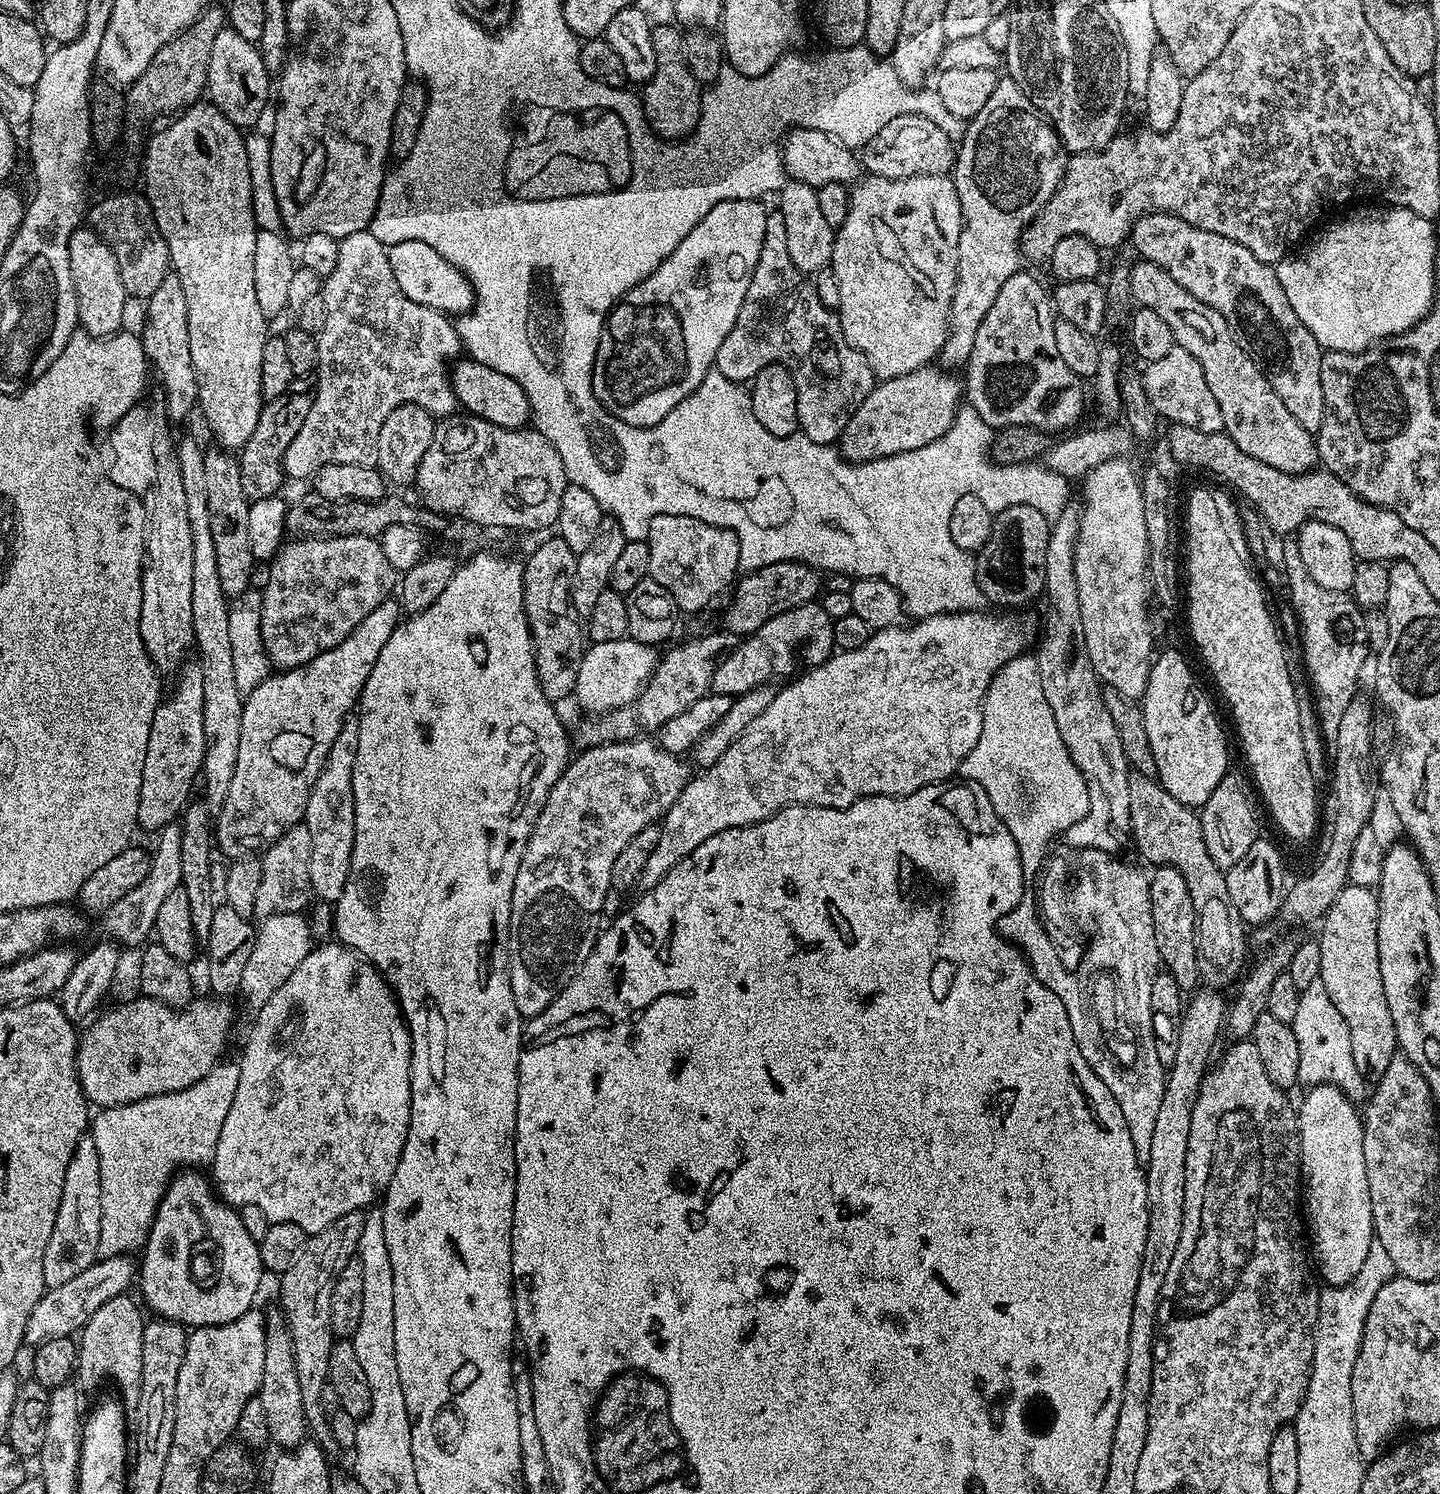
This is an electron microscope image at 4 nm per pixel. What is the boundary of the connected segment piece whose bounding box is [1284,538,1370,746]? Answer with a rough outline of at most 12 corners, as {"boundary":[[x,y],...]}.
{"boundary":[[1284,544],[1290,608],[1325,745],[1370,655],[1364,612]]}

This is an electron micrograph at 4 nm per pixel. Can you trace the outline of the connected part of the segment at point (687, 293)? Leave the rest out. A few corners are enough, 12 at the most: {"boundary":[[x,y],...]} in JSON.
{"boundary":[[769,209],[710,210],[609,312],[609,416],[654,426],[713,371]]}

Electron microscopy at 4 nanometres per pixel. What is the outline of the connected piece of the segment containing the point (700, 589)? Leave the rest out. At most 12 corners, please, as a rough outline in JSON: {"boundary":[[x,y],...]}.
{"boundary":[[698,518],[648,524],[648,575],[681,613],[741,571],[736,533]]}

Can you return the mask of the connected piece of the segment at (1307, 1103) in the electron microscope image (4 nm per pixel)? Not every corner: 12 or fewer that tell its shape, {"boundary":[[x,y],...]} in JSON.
{"boundary":[[1298,1104],[1306,1228],[1325,1285],[1374,1248],[1357,1105]]}

